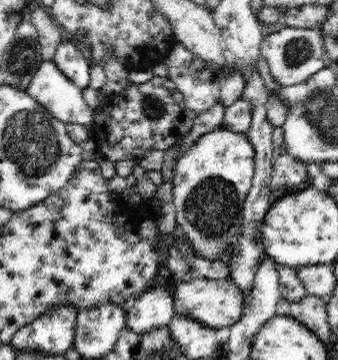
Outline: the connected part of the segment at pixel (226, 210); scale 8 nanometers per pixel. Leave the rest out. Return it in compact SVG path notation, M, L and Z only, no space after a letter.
M219 129L202 135L176 162L172 179L176 225L179 235L195 256L221 261L237 243L243 219L243 203L251 189L255 150L247 134Z

